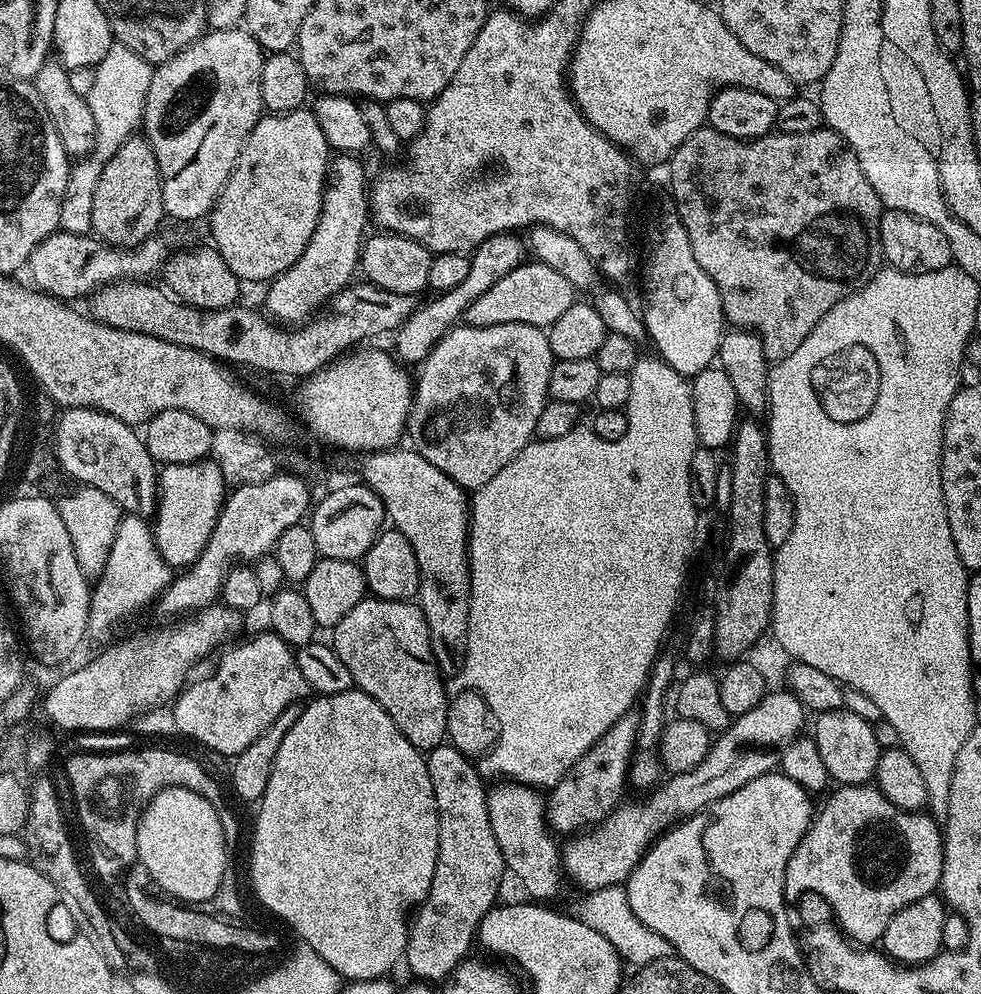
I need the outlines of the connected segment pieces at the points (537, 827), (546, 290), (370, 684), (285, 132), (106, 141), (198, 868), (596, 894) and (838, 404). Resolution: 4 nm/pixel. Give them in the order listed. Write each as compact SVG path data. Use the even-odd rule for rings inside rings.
M496 782L487 789L488 813L490 814L490 830L494 830L494 838L500 847L504 859L504 867L520 879L520 884L529 892L531 899L536 902L552 902L552 899L563 890L566 885L566 873L562 867L562 852L552 839L553 833L548 826L546 815L546 800L537 789L529 784L515 782Z
M539 262L519 264L506 278L494 282L482 298L478 298L464 311L462 320L470 326L498 326L500 323L529 323L547 329L574 302L574 289L558 270L550 270L550 266Z
M366 598L342 618L330 632L333 650L342 658L346 670L350 670L353 685L359 691L370 694L394 718L398 730L410 738L410 742L421 750L431 750L445 743L447 732L447 712L450 693L444 689L446 683L430 646L430 634L426 626L424 611L419 603L412 600L377 600Z
M302 107L292 112L261 115L206 220L212 227L211 243L216 252L222 254L222 262L234 270L241 282L271 282L298 262L310 242L310 234L314 234L314 226L318 226L329 163L326 134L322 134L322 126L318 126L315 111Z
M113 43L112 49L102 58L102 62L97 64L96 77L94 78L94 87L91 88L90 94L86 97L90 106L90 114L94 114L94 126L96 127L96 147L94 154L79 162L73 163L70 168L70 175L66 182L66 194L62 198L62 210L60 211L60 228L70 234L83 236L92 232L92 215L94 214L94 186L98 186L98 178L102 174L105 162L111 158L131 136L137 135L138 129L144 122L144 107L146 98L150 90L152 81L153 65L147 64L141 56L134 54L126 46Z
M177 791L173 800L161 797L147 808L140 831L140 852L152 868L152 876L180 896L188 896L193 906L211 899L222 882L223 872L230 867L230 849L224 841L222 822L215 803L193 792Z
M624 884L602 886L593 892L587 891L581 896L584 897L577 902L576 909L574 909L576 919L581 920L586 926L590 926L590 930L598 930L598 934L602 934L602 938L606 938L606 942L610 942L610 946L614 946L614 950L618 950L621 961L625 965L643 966L650 962L658 962L658 958L673 955L670 942L666 942L666 938L662 938L662 934L658 934L654 930L650 930L650 926L638 922L634 910L630 910L628 890Z
M866 342L845 345L844 348L829 353L826 361L817 364L810 374L813 400L820 405L821 411L826 418L831 419L832 424L845 427L854 422L863 422L879 403L879 389L882 387L880 374L878 358Z

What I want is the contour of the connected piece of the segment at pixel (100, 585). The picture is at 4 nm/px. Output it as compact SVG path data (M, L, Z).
M121 515L106 567L95 579L91 589L85 639L90 644L105 643L110 638L108 636L112 628L120 620L146 605L149 607L159 599L173 579L173 567L164 560L155 544L152 524L143 516Z

